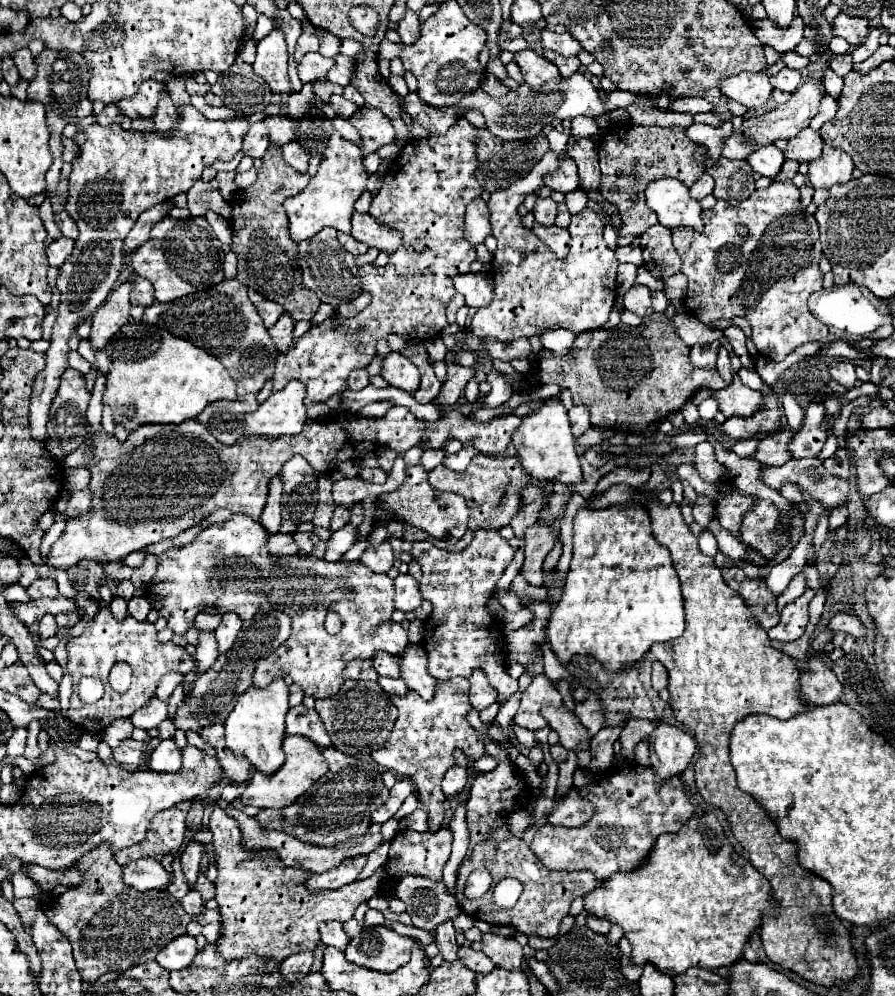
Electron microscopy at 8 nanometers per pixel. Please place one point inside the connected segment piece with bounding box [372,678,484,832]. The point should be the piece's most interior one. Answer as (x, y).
(420, 747)

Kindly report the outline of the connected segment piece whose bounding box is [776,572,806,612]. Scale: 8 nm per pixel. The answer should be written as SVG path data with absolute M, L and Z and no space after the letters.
M800 572L790 580L788 588L776 598L778 600L778 612L782 612L790 602L794 602L798 596L802 596L804 590L806 590L806 576L804 576L804 572Z

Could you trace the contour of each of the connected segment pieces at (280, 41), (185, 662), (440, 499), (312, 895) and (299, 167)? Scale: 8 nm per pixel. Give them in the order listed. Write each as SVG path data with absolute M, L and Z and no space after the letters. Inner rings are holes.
M272 30L266 38L258 42L258 54L252 68L258 76L266 80L274 94L292 94L284 34L276 34L276 30Z
M102 606L100 612L96 614L94 622L90 624L90 630L82 632L76 638L70 638L66 642L66 648L68 648L68 670L70 670L72 682L74 682L74 692L70 698L68 716L76 726L80 726L86 732L94 732L94 734L102 734L104 728L110 726L110 722L114 722L118 718L130 718L148 700L156 698L156 686L158 686L162 676L166 676L170 672L188 674L194 668L192 656L184 648L176 646L174 642L166 642L166 644L158 642L158 632L156 632L152 622L148 622L148 620L140 622L132 616L126 616L124 620L116 620L108 606ZM120 660L128 662L134 670L132 686L124 694L114 692L108 684L110 668L112 668L112 664L116 664ZM84 676L100 678L104 682L104 696L94 704L84 704L78 698L78 692L76 692L78 682Z
M406 466L406 480L396 488L394 492L380 494L376 506L382 506L386 512L396 516L402 524L416 526L424 532L428 532L434 538L456 542L464 536L466 522L468 522L468 504L460 494L454 492L442 492L430 486L428 472L422 466Z
M216 802L212 804L212 814L210 814L210 826L208 826L208 828L212 830L212 836L214 836L212 844L214 844L214 858L216 858L216 868L218 868L218 878L216 878L216 902L218 902L218 910L220 910L220 914L222 914L222 938L220 938L216 944L218 944L218 950L220 950L220 954L222 954L222 958L228 958L228 960L232 960L232 958L246 958L246 956L258 954L258 956L276 958L278 962L282 962L288 954L294 954L294 952L300 952L300 950L306 950L306 948L316 948L318 938L320 938L318 926L320 926L322 922L328 922L328 920L348 922L348 920L354 916L354 910L356 910L356 906L358 906L360 902L366 902L368 898L372 898L374 894L378 894L378 890L380 890L380 886L382 886L382 880L384 880L384 876L386 876L386 872L388 872L388 864L390 864L390 860L388 860L388 862L382 864L382 866L380 866L370 878L354 880L352 884L346 884L346 886L342 886L342 888L338 888L338 890L312 890L312 888L306 886L306 878L312 876L312 872L308 872L308 870L296 870L296 868L284 866L284 864L280 862L280 858L276 858L276 856L272 856L272 854L252 856L252 854L244 852L244 850L240 848L240 836L238 836L238 834L240 834L240 826L238 826L238 822L236 822L232 816L228 816L228 814L226 814Z
M288 142L284 148L282 148L282 158L286 164L290 164L296 172L300 174L306 174L308 170L308 152L298 144L298 142Z

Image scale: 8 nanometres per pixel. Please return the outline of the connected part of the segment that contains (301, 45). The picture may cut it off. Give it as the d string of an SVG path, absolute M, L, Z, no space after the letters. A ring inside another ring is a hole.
M304 32L304 34L298 38L298 44L296 44L296 52L294 52L296 62L300 62L302 56L308 54L308 52L316 52L318 46L320 46L320 42L318 42L316 34L308 34L308 32Z

